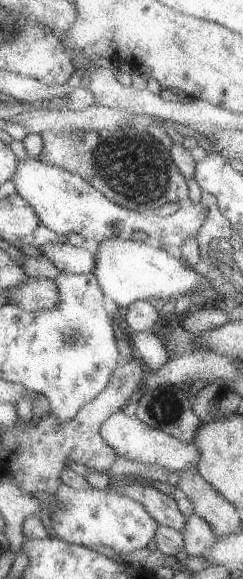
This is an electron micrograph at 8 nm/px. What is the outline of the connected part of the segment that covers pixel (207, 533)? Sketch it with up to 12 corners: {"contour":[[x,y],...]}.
{"contour":[[195,513],[186,517],[183,551],[199,557],[215,542],[209,524]]}

